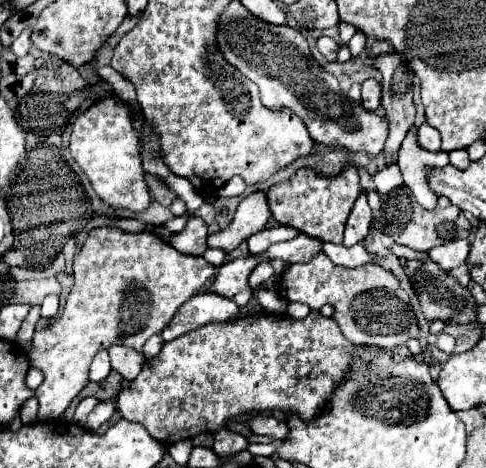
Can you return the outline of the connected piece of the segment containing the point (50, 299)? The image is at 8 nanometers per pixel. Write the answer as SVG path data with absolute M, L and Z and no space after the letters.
M47 296L41 304L41 310L45 318L53 318L59 312L59 296Z

